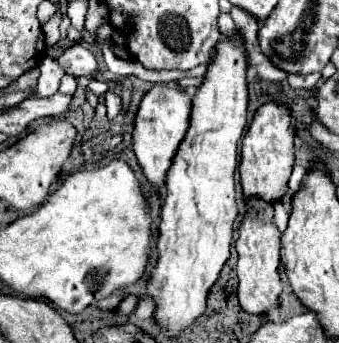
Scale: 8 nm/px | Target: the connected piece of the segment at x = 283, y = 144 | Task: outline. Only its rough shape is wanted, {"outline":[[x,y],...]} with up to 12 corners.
{"outline":[[262,105],[242,139],[244,199],[280,201],[294,165],[294,119]]}

